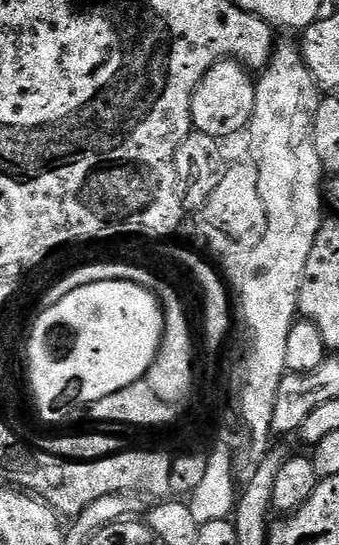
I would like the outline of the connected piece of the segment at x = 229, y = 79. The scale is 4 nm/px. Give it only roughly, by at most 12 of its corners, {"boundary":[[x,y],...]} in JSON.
{"boundary":[[234,58],[196,86],[193,131],[220,142],[249,129],[255,77]]}

